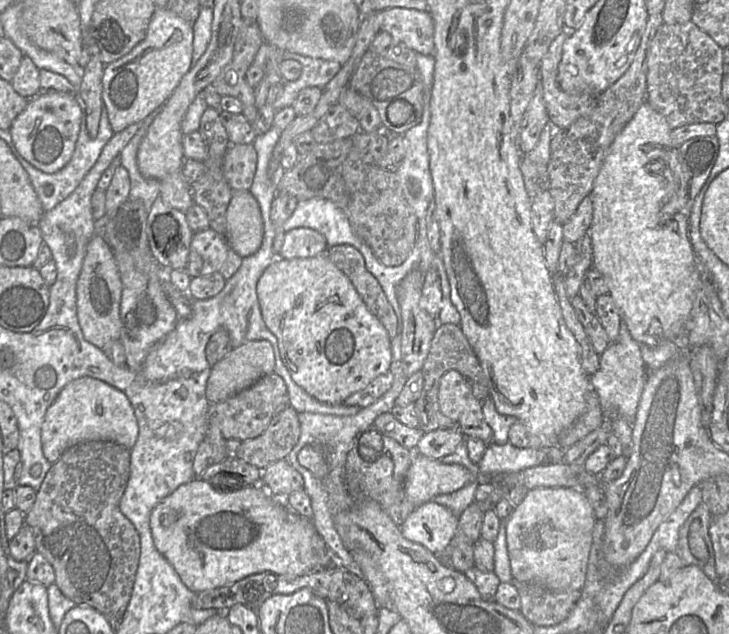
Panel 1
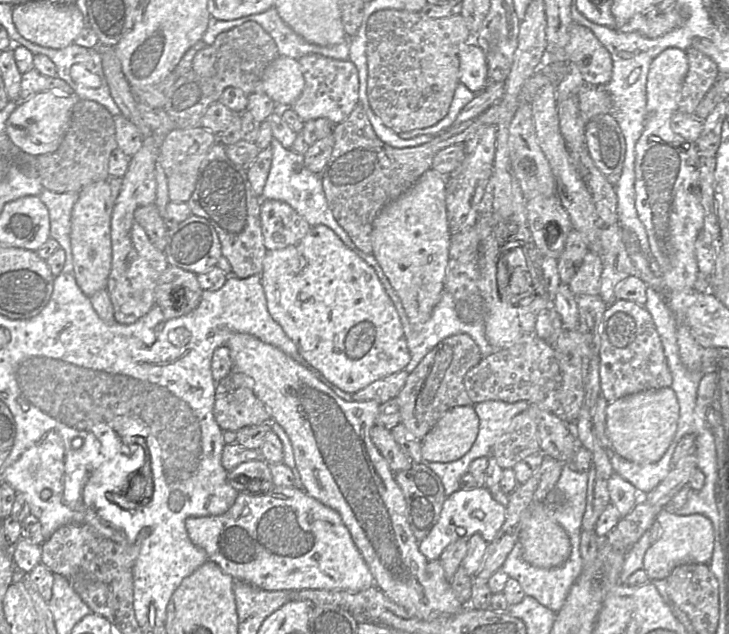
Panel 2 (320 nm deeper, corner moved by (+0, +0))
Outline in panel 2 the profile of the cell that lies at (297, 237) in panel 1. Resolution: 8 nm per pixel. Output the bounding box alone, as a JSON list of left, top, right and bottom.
[260,199,311,251]

